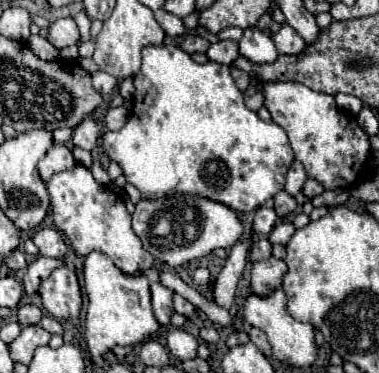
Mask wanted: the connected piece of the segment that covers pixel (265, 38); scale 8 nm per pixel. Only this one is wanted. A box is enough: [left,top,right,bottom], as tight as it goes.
[238,28,278,64]

